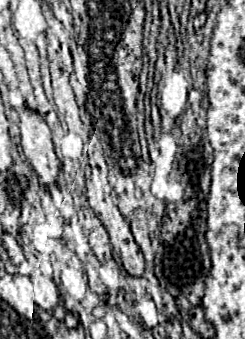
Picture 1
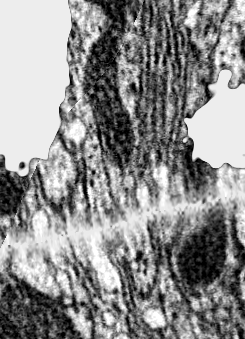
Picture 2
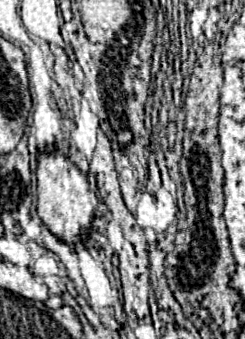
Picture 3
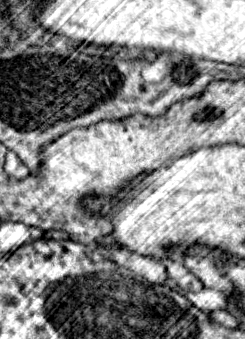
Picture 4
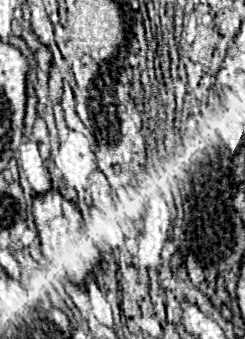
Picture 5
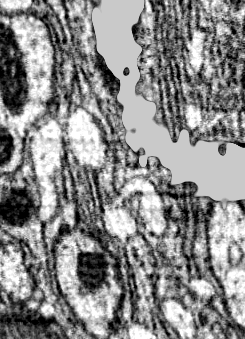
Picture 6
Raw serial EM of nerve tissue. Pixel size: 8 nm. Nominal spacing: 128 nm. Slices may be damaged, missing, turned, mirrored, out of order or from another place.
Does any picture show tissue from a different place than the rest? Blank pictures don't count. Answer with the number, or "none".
4

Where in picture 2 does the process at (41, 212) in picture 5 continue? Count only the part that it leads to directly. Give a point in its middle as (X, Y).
(59, 173)

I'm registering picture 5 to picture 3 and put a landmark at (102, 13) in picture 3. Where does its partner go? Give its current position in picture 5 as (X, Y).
(94, 32)

